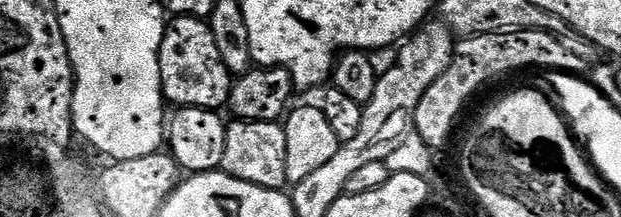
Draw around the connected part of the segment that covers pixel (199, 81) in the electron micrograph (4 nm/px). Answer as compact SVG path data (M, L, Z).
M178 16L168 21L159 54L161 90L170 105L177 108L212 108L221 110L229 103L234 77L219 58L215 34L208 23L195 16Z

